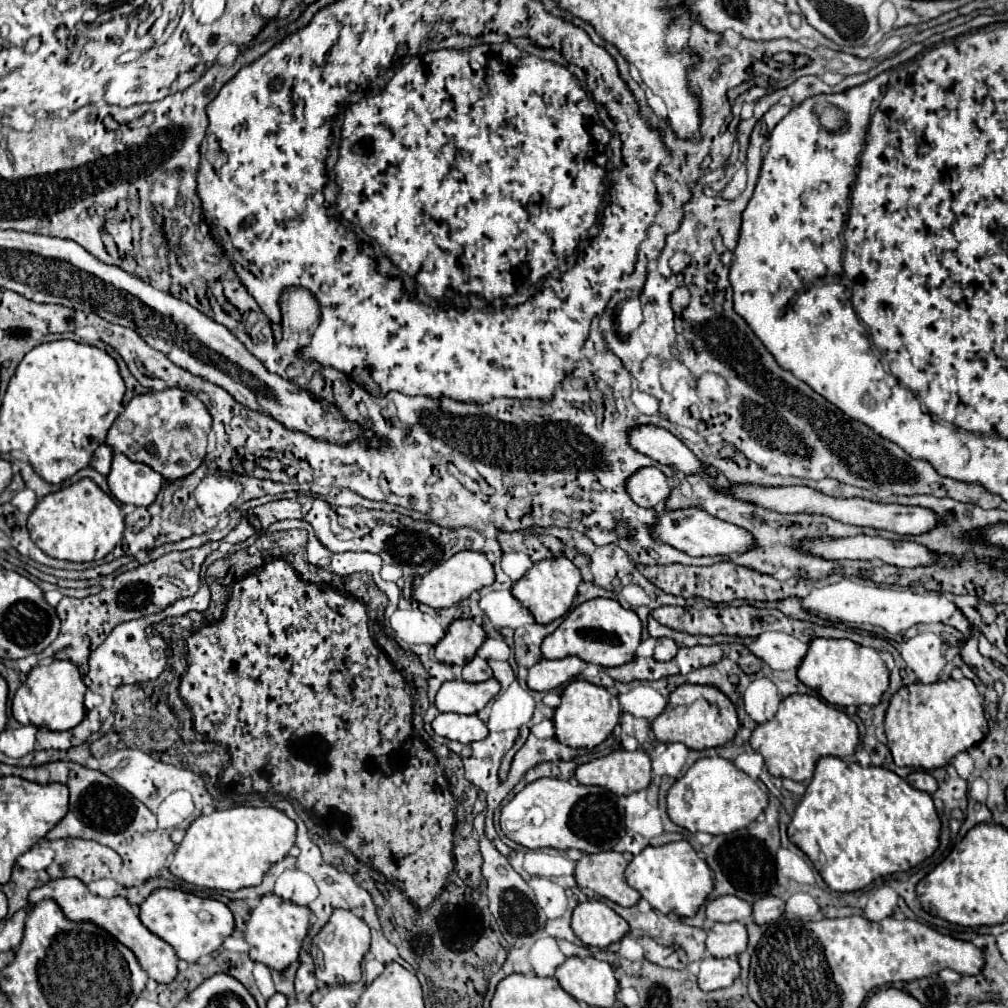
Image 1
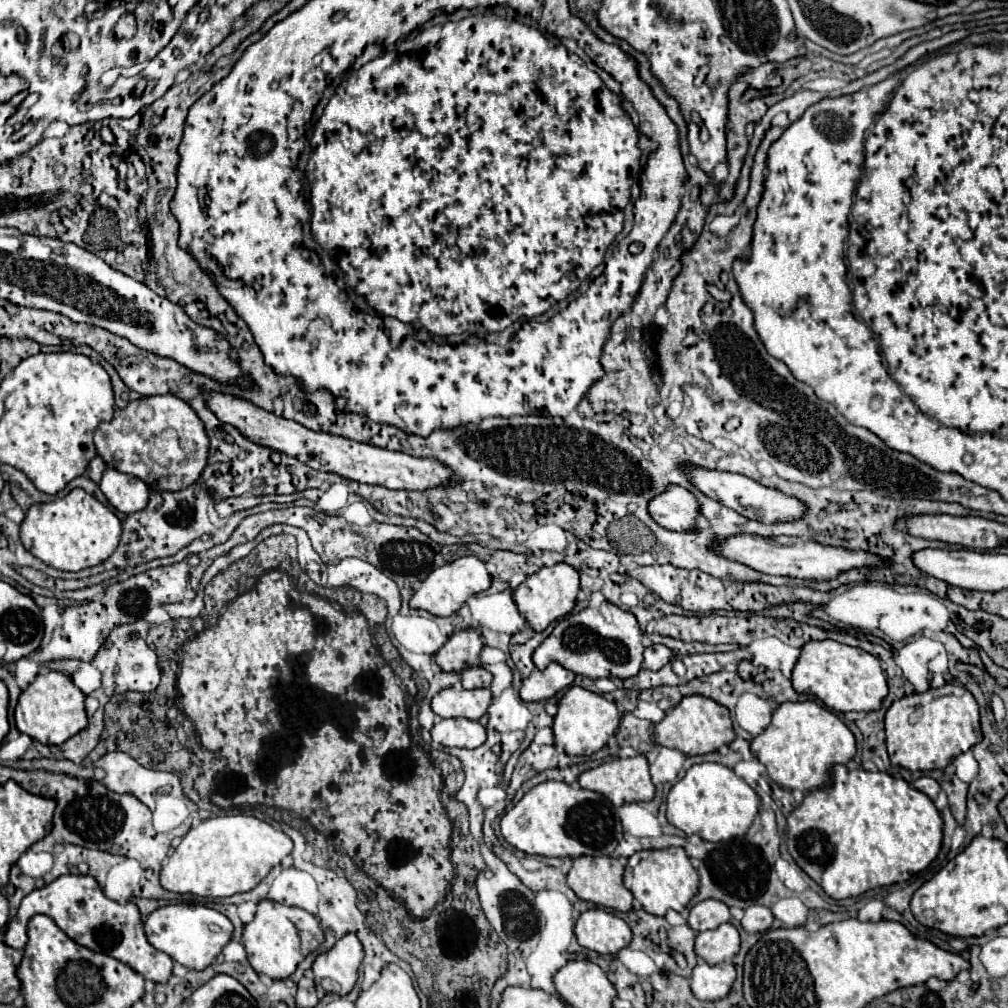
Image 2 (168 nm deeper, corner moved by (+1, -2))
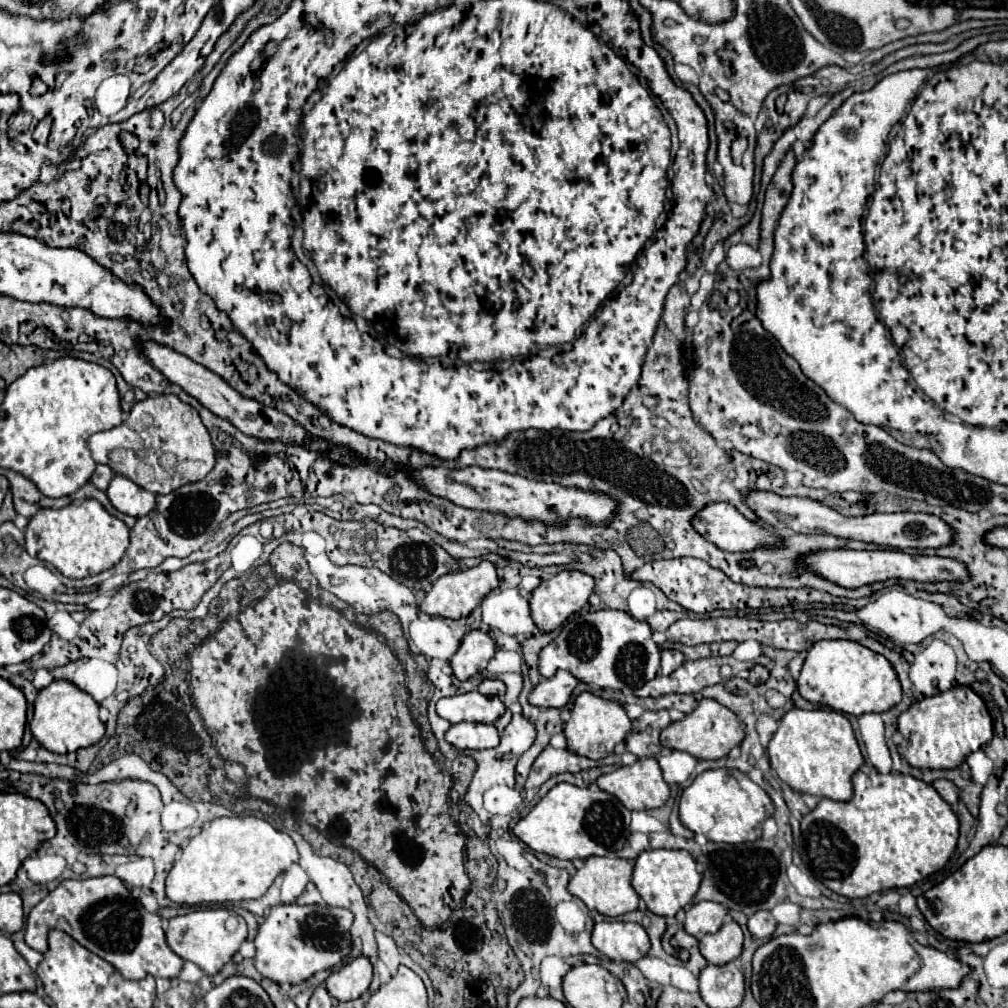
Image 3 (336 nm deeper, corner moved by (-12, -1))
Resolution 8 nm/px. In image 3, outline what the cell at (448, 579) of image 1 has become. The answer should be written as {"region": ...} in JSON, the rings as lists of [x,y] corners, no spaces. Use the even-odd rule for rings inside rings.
{"region":[[[483,560],[479,562],[477,566],[469,568],[469,570],[461,570],[461,572],[451,572],[451,574],[445,574],[441,576],[431,592],[425,594],[423,602],[421,602],[421,612],[425,614],[431,614],[431,616],[443,616],[443,618],[463,618],[463,616],[469,616],[473,608],[477,608],[481,604],[481,600],[499,586],[499,578],[497,578],[497,570],[491,562]]]}

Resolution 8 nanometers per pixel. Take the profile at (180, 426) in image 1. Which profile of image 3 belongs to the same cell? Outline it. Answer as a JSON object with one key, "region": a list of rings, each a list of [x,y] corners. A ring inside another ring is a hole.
{"region":[[[157,394],[141,402],[135,402],[127,420],[123,420],[115,428],[93,434],[89,440],[89,448],[95,462],[111,466],[117,474],[131,478],[135,484],[155,494],[171,494],[187,482],[203,480],[215,466],[215,448],[205,424],[199,418],[199,412],[173,394]],[[169,456],[173,456],[173,464],[167,460]]]}

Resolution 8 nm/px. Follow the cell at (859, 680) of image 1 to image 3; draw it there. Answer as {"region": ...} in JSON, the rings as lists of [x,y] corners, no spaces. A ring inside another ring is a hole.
{"region":[[[851,640],[815,642],[807,652],[797,686],[801,696],[809,702],[853,716],[865,712],[887,712],[901,702],[901,684],[889,660]]]}

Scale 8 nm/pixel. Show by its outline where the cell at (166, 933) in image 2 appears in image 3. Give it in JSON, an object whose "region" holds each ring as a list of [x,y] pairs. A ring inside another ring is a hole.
{"region":[[[205,908],[205,910],[193,910],[183,916],[175,916],[169,920],[169,926],[165,930],[169,948],[179,954],[183,960],[195,962],[205,974],[213,976],[217,974],[231,956],[239,950],[241,942],[247,938],[247,924],[243,916],[235,914],[227,908]],[[235,920],[235,926],[231,926]]]}

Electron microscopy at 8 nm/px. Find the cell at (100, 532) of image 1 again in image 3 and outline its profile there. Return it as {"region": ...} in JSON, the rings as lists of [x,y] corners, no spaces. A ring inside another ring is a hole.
{"region":[[[95,498],[71,502],[59,510],[41,508],[25,530],[25,548],[31,556],[53,564],[63,576],[85,578],[115,566],[129,548],[129,528],[109,514]]]}

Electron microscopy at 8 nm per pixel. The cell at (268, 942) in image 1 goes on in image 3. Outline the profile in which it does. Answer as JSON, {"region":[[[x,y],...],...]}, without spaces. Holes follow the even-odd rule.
{"region":[[[279,904],[271,908],[265,922],[259,926],[259,932],[255,936],[255,968],[267,976],[269,980],[275,980],[277,984],[299,984],[307,978],[311,978],[315,972],[331,968],[339,964],[351,950],[351,936],[349,928],[353,922],[353,914],[345,908],[331,908],[331,906],[299,906],[299,904]]]}

